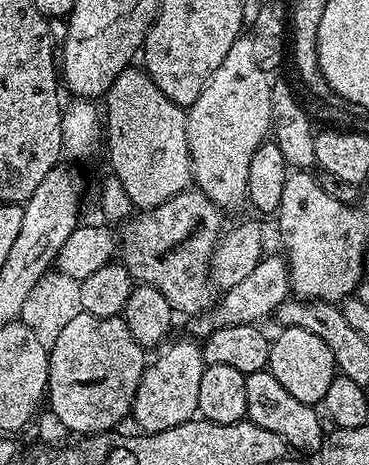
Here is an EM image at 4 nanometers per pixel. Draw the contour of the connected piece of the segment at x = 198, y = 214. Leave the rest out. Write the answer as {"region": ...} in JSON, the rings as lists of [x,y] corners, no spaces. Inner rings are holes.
{"region":[[[198,189],[182,191],[161,205],[140,210],[118,228],[121,262],[136,284],[157,289],[169,301],[172,312],[190,317],[210,311],[211,254],[225,231],[223,215],[221,208]]]}

